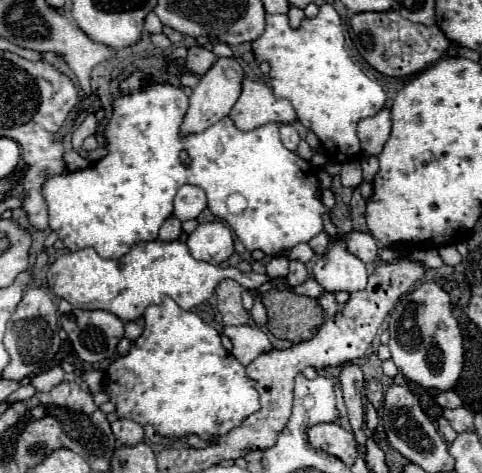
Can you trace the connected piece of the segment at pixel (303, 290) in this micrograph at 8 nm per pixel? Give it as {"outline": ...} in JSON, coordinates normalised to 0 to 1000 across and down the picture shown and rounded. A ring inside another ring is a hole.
{"outline":[[[639,590],[635,598],[627,598],[627,603],[618,603],[618,607],[606,607],[606,615],[614,615],[618,624],[647,628],[647,632],[660,632],[660,628],[672,619],[672,611],[668,611],[651,590]]]}

